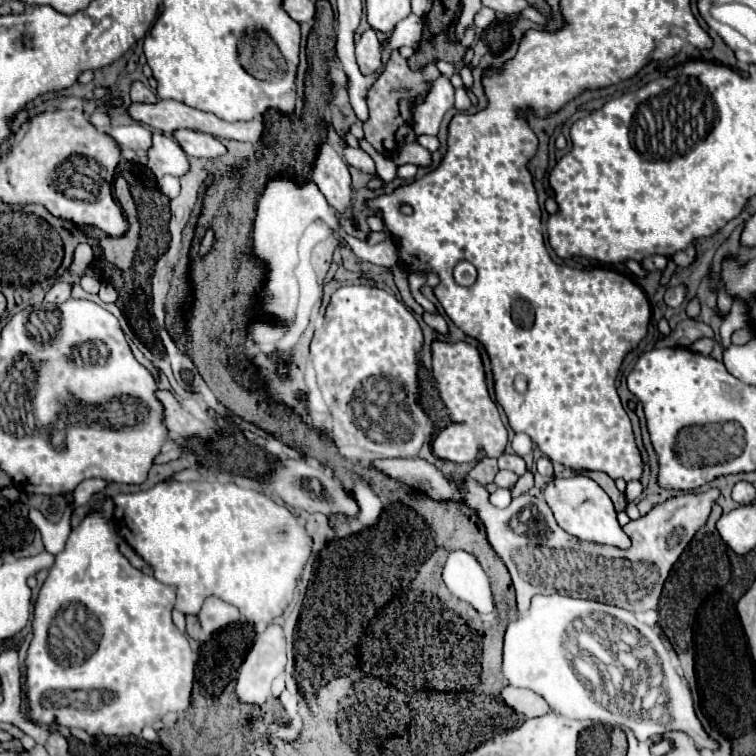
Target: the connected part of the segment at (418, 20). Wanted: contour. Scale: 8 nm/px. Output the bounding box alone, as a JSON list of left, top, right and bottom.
[382,15,422,69]

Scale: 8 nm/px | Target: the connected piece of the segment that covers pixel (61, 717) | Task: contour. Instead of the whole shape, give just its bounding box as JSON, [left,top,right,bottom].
[20,513,194,737]

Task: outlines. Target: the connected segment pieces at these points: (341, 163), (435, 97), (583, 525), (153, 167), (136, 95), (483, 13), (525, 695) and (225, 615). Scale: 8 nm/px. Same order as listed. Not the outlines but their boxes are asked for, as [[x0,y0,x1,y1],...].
[[312,143,352,215],[414,75,454,135],[544,475,630,549],[148,131,190,179],[130,81,158,103],[474,7,496,29],[502,687,548,717],[198,597,240,635]]

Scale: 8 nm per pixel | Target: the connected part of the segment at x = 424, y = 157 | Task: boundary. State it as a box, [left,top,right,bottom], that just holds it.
[394,141,432,167]

